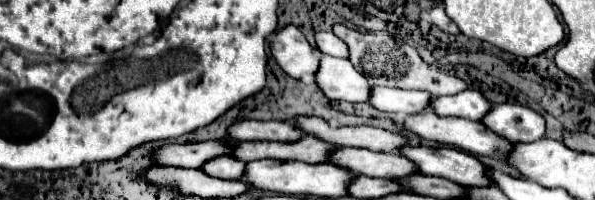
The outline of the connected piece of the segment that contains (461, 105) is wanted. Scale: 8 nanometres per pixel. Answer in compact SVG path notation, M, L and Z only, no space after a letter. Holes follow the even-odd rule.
M465 89L455 95L435 97L431 109L441 115L453 115L453 117L463 117L463 119L471 119L471 121L481 121L493 109L493 105L479 91ZM469 115L473 115L473 117L469 117Z

